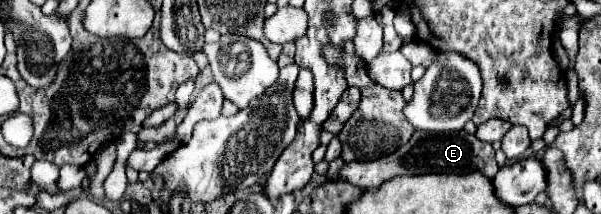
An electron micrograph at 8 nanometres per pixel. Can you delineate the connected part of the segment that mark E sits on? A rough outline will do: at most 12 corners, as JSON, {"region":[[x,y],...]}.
{"region":[[418,130],[396,152],[344,164],[370,190],[404,174],[498,172],[494,148],[464,130]]}

